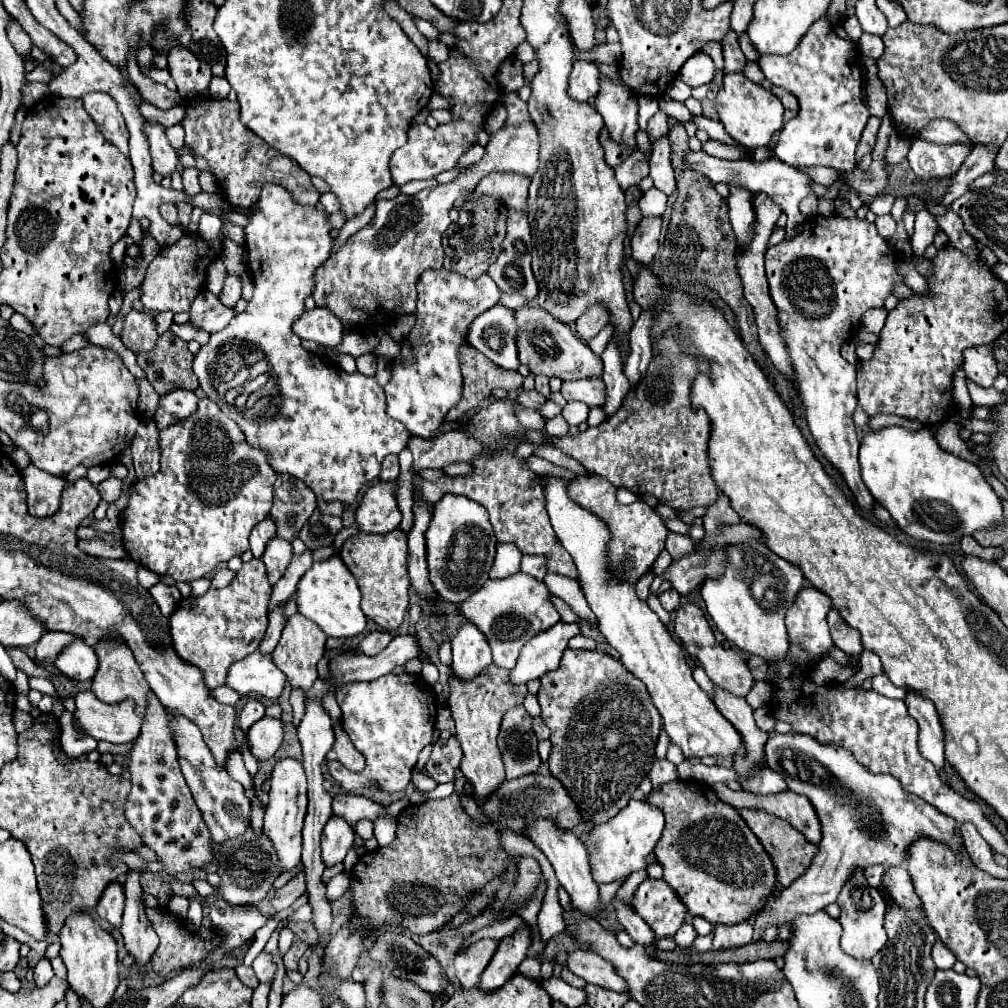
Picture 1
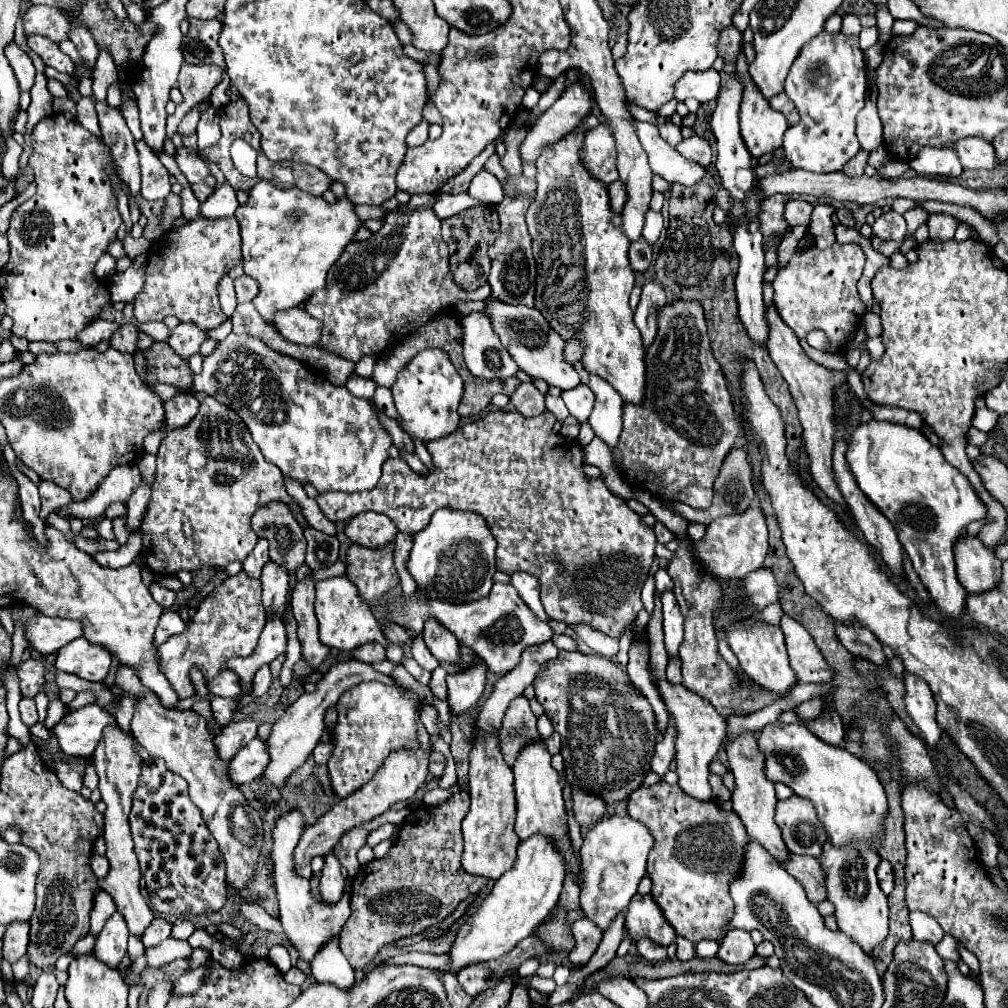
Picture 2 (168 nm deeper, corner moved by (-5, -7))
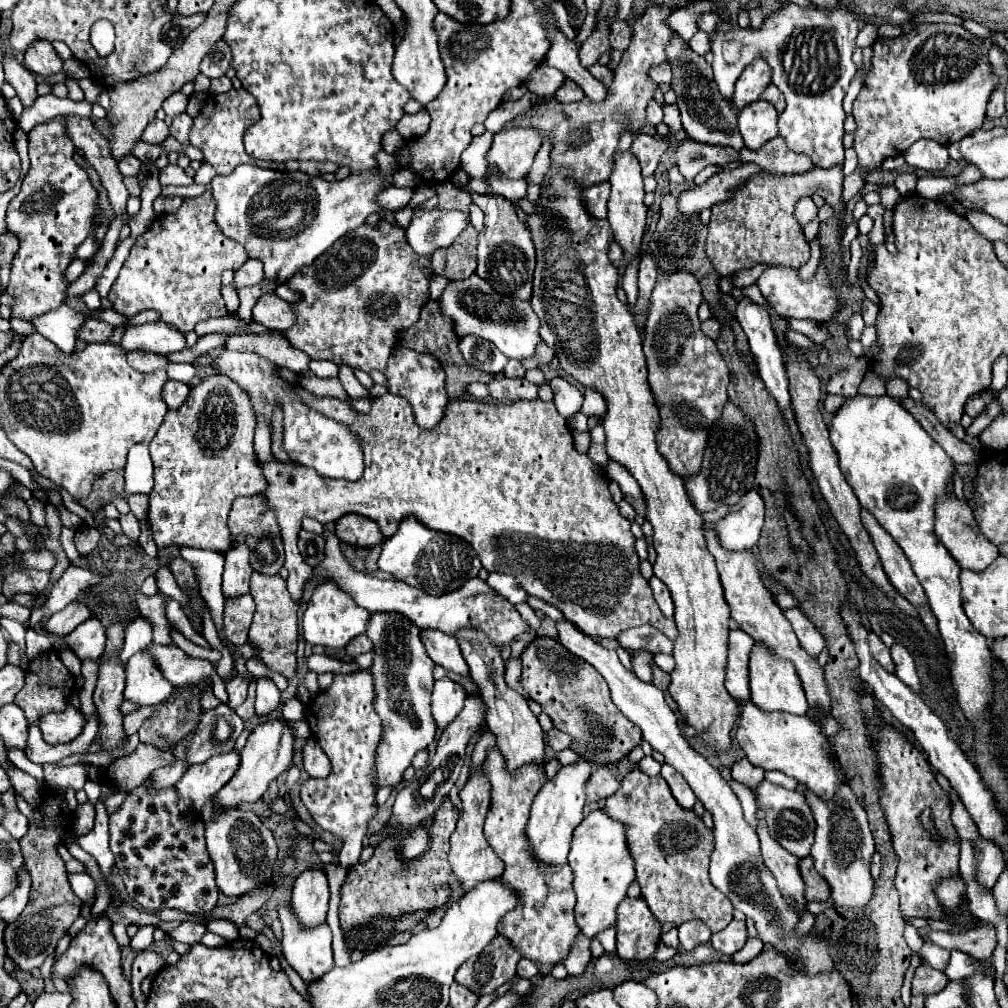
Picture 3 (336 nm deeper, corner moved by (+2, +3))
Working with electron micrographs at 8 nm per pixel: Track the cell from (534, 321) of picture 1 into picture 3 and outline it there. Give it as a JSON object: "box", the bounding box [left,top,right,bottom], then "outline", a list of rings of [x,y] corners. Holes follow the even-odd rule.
{"box":[438,274,540,360],"outline":[[[476,274],[464,280],[450,280],[442,296],[438,298],[438,304],[440,304],[440,312],[452,318],[454,332],[458,338],[464,338],[468,334],[484,338],[492,342],[508,358],[516,358],[516,360],[530,358],[536,350],[536,344],[540,342],[540,334],[538,334],[540,320],[534,314],[530,302],[498,294],[486,280],[482,280]]]}

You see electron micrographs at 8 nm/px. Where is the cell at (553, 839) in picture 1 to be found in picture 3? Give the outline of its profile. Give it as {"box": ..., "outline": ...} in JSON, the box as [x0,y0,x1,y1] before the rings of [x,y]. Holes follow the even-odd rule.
{"box":[456,632,544,772],"outline":[[[456,632],[458,646],[462,650],[464,660],[470,666],[470,676],[484,696],[484,706],[488,708],[486,724],[498,738],[498,748],[506,758],[508,770],[514,772],[522,764],[544,764],[544,732],[538,724],[538,718],[528,708],[528,700],[520,696],[516,690],[508,688],[504,682],[504,660],[500,656],[500,648],[484,636],[484,632]]]}

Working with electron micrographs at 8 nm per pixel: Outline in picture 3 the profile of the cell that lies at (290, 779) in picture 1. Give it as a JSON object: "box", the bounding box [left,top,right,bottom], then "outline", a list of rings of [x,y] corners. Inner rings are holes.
{"box":[278,904,334,984],"outline":[[[280,904],[278,906],[280,922],[284,926],[284,938],[282,938],[282,952],[288,960],[288,964],[298,972],[298,976],[304,980],[304,984],[312,984],[324,976],[324,972],[330,972],[334,968],[334,958],[332,958],[332,932],[328,924],[320,924],[318,928],[302,928],[300,922],[296,922],[296,916],[292,914],[290,904]]]}

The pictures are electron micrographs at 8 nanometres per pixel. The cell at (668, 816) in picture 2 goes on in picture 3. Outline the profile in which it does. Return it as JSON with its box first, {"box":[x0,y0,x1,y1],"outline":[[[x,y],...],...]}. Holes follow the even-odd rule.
{"box":[602,770,734,932],"outline":[[[640,770],[628,772],[620,790],[604,800],[602,810],[626,826],[636,882],[642,888],[642,898],[660,924],[672,922],[680,926],[686,920],[698,918],[712,932],[730,924],[734,908],[708,878],[708,862],[714,848],[712,830],[708,830],[692,810],[684,810],[676,804],[662,776],[650,778]]]}

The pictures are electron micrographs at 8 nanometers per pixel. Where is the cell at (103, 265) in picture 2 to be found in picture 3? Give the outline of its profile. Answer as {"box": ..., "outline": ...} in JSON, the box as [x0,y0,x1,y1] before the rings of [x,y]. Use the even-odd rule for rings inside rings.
{"box":[64,260,86,282],"outline":[[[72,260],[72,264],[64,270],[64,278],[66,278],[68,282],[74,282],[74,280],[84,272],[84,266],[86,266],[84,260]]]}

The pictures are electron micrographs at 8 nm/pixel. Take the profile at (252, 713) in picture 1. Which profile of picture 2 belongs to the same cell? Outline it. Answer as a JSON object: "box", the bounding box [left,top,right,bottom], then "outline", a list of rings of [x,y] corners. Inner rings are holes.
{"box":[215,718,259,758],"outline":[[[251,718],[223,726],[221,736],[215,738],[217,754],[221,758],[233,758],[245,744],[249,744],[257,736],[257,728],[259,728],[259,722]]]}

